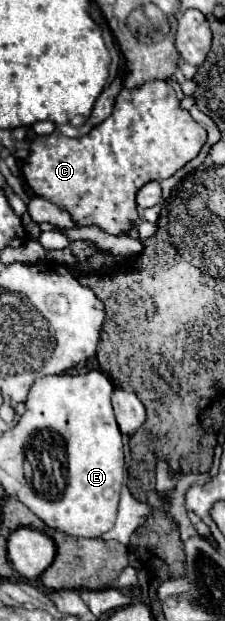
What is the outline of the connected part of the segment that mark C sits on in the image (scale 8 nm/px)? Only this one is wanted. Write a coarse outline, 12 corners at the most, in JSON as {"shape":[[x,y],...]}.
{"shape":[[167,81],[123,89],[85,137],[55,129],[21,173],[79,227],[127,235],[135,195],[205,131]]}

